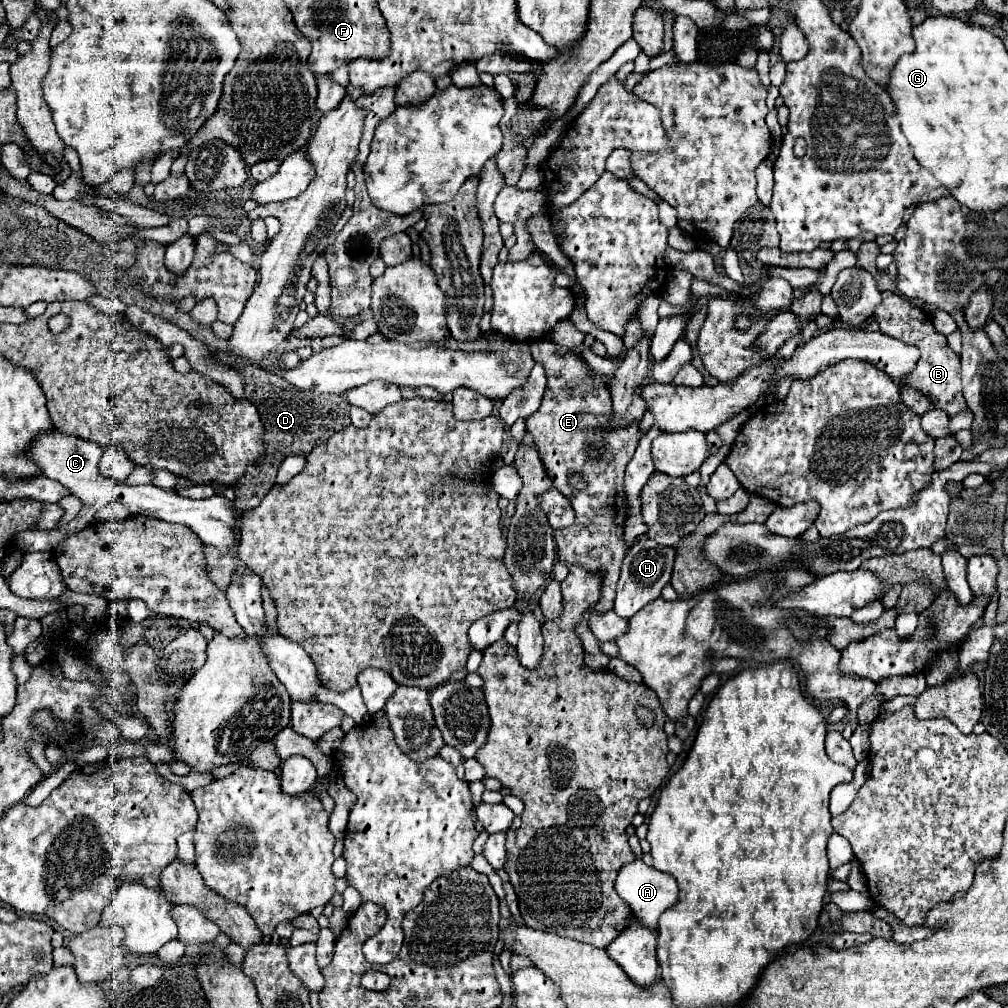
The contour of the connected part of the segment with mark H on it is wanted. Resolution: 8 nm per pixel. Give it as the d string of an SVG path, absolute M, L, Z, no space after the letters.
M637 540L629 552L625 554L623 566L621 566L621 578L617 582L617 596L615 596L615 614L621 618L631 618L635 612L639 612L643 606L653 602L657 596L661 596L661 590L671 580L675 562L675 550L673 548L661 548L661 544L653 540Z

